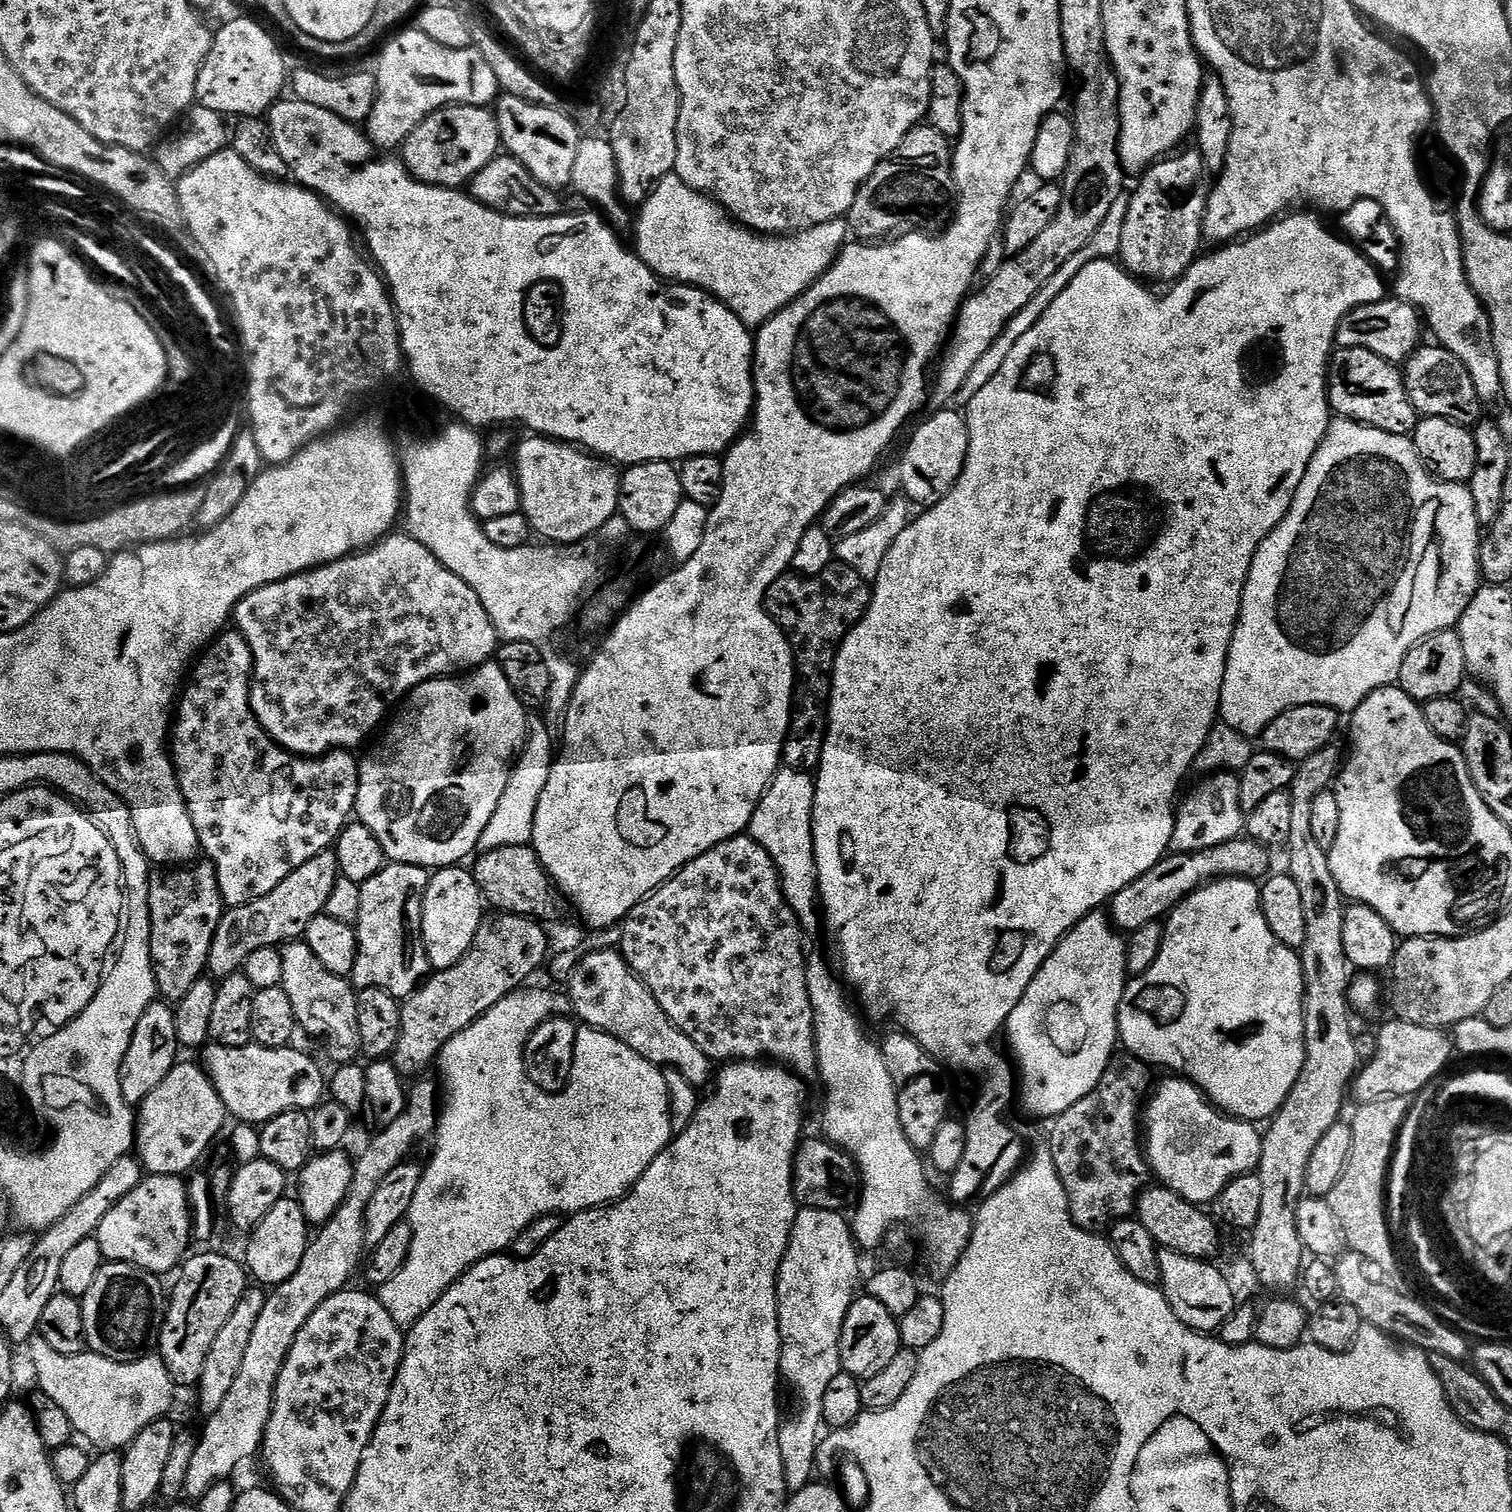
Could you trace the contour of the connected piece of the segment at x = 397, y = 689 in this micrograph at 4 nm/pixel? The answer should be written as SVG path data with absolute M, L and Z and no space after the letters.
M389 534L383 540L373 544L371 548L353 552L351 556L344 556L329 564L321 564L319 568L312 568L308 572L300 572L297 576L262 586L244 598L236 608L235 627L244 635L252 650L254 669L252 673L252 709L262 727L268 731L268 736L280 747L285 748L288 752L293 752L295 756L325 756L328 752L337 750L356 750L356 747L380 723L383 725L389 719L393 709L422 682L455 678L461 674L467 674L473 668L481 668L483 664L489 663L497 655L496 627L486 606L482 606L478 594L474 594L474 590L466 586L466 582L462 582L458 574L446 570L446 566L442 566L442 562L438 562L438 558L434 558L434 554L426 550L422 542L418 542L407 534L396 535Z

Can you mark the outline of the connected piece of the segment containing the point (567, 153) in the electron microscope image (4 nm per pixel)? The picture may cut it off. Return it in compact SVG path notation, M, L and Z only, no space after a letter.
M504 94L494 105L494 115L500 127L500 139L507 155L513 156L538 182L557 190L572 184L574 162L582 139L581 129L575 119L559 107L534 105L520 98Z

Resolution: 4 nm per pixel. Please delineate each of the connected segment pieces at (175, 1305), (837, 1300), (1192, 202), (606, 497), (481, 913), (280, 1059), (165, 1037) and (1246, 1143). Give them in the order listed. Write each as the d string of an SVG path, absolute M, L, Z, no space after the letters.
M200 1252L185 1259L175 1277L176 1289L171 1289L167 1301L168 1314L160 1331L158 1355L172 1375L173 1385L184 1388L199 1385L206 1358L214 1346L214 1338L222 1334L222 1326L230 1322L230 1314L238 1310L245 1292L250 1288L250 1276L245 1265L220 1252Z
M800 1208L796 1213L796 1221L792 1227L792 1233L788 1239L788 1249L780 1263L780 1273L776 1279L776 1301L778 1302L778 1330L780 1331L780 1370L783 1379L790 1387L796 1391L796 1396L800 1399L800 1413L796 1416L792 1428L781 1427L778 1438L778 1450L782 1450L782 1462L784 1463L784 1477L789 1493L802 1490L807 1484L813 1483L812 1471L816 1468L816 1451L820 1448L820 1428L825 1427L824 1415L822 1414L822 1397L826 1395L826 1390L830 1387L830 1382L842 1370L840 1367L840 1339L842 1338L842 1322L846 1322L846 1314L850 1310L852 1301L858 1295L856 1283L860 1280L860 1255L861 1249L858 1247L856 1237L852 1234L852 1226L847 1215L830 1210L814 1210L813 1208Z
M1177 151L1165 159L1156 161L1146 174L1139 177L1140 185L1137 186L1136 193L1132 192L1130 196L1129 213L1126 214L1118 260L1124 271L1131 272L1133 276L1148 282L1179 280L1202 252L1200 244L1202 245L1204 240L1204 215L1208 196L1214 187L1214 176L1209 172L1208 164L1201 152L1184 151Z
M537 436L527 437L515 445L514 475L520 484L520 511L530 522L533 533L537 537L545 536L545 541L557 546L576 546L587 536L592 536L603 529L604 524L612 516L617 515L620 507L621 469L617 465L592 455L591 452L574 444L565 444L562 440L554 440Z
M464 866L435 869L428 877L428 889L422 906L422 934L426 942L429 965L435 971L441 972L457 964L474 946L485 915L484 894L469 869L468 872Z
M212 1042L203 1049L202 1067L212 1080L212 1085L224 1103L224 1111L229 1117L237 1116L237 1121L263 1126L283 1112L299 1112L311 1110L321 1103L326 1096L326 1076L320 1073L320 1068L304 1052L299 1052L296 1046L286 1048L263 1048L261 1044L250 1043L245 1048L231 1048Z
M154 1002L138 1018L138 1026L134 1030L134 1038L130 1038L130 1050L126 1050L126 1058L122 1062L120 1071L120 1085L126 1102L133 1106L139 1104L149 1096L155 1088L162 1086L162 1078L170 1074L170 1070L178 1062L176 1056L182 1052L175 1026L175 1011L168 1002Z
M1168 1079L1172 1080L1164 1080L1151 1089L1142 1112L1142 1147L1148 1167L1151 1175L1160 1179L1157 1181L1163 1187L1174 1190L1174 1194L1189 1204L1208 1206L1215 1202L1218 1194L1222 1194L1230 1182L1234 1182L1234 1178L1247 1176L1259 1169L1264 1145L1262 1132L1261 1129L1256 1129L1259 1127L1255 1123L1237 1120L1217 1110L1191 1080Z

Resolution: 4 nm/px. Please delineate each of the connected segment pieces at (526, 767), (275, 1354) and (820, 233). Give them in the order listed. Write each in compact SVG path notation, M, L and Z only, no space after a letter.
M533 715L529 719L528 730L528 742L513 767L512 777L506 786L506 794L502 794L502 802L498 802L498 810L494 810L494 818L490 818L490 826L482 830L480 852L498 850L502 846L532 843L534 814L542 798L542 790L546 790L546 782L552 773L554 751L552 752L552 736L548 733L550 728L543 715Z
M428 1078L417 1079L413 1084L416 1085L412 1089L407 1089L407 1100L398 1118L390 1126L377 1131L365 1146L364 1153L355 1157L348 1197L327 1223L319 1227L317 1232L320 1233L309 1239L306 1254L302 1254L302 1266L294 1270L289 1280L275 1285L267 1293L262 1314L258 1316L254 1334L250 1336L250 1346L246 1348L246 1358L242 1360L242 1370L238 1372L234 1386L230 1386L230 1394L226 1394L220 1409L207 1417L204 1434L199 1435L184 1487L184 1496L189 1501L199 1502L212 1486L223 1480L232 1480L236 1468L242 1467L255 1452L257 1455L261 1451L276 1397L276 1383L290 1348L294 1346L302 1326L310 1322L310 1314L314 1314L326 1298L347 1289L348 1279L355 1274L359 1264L361 1267L366 1252L366 1208L370 1206L370 1198L374 1198L374 1190L378 1190L382 1178L386 1178L394 1166L409 1159L408 1151L423 1136L431 1137L435 1133L438 1123L437 1085L435 1088Z
M678 175L667 176L661 184L648 195L648 199L643 204L639 205L640 221L635 221L634 229L636 228L636 244L634 243L635 251L638 253L644 264L647 265L651 272L656 273L664 282L675 282L678 284L691 284L693 288L702 288L706 292L711 292L717 296L725 306L732 308L738 314L741 321L749 326L759 326L767 322L771 316L776 316L780 313L781 308L785 308L788 304L792 304L798 297L804 295L812 283L819 280L833 264L836 263L836 257L840 255L845 247L846 241L850 236L850 228L843 219L831 220L825 224L819 224L813 228L805 228L802 232L795 234L757 234L751 228L746 228L742 224L737 224L731 216L725 212L721 204L717 204L711 196L705 196L702 192L695 192L686 182L682 182L682 178Z

